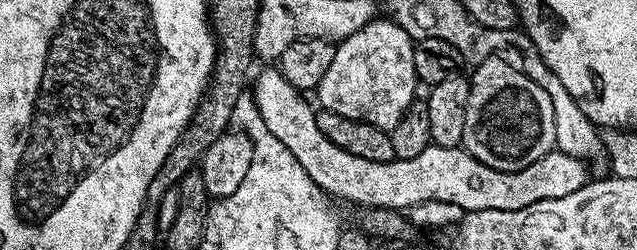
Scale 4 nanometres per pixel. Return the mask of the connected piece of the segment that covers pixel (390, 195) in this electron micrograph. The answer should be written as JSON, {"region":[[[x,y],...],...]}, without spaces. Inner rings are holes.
{"region":[[[266,67],[256,77],[252,81],[252,94],[255,106],[267,125],[267,134],[280,139],[280,143],[288,147],[323,194],[332,193],[354,205],[406,211],[423,201],[440,200],[458,204],[463,211],[472,213],[485,209],[523,209],[544,199],[572,195],[572,191],[580,191],[588,180],[587,162],[557,151],[536,159],[536,163],[528,163],[528,167],[520,171],[496,171],[480,163],[480,159],[466,152],[465,148],[440,147],[433,143],[420,151],[416,159],[360,159],[360,155],[352,155],[344,151],[344,147],[336,147],[336,143],[320,131],[315,106],[305,101],[304,93],[288,83],[278,67]]]}

